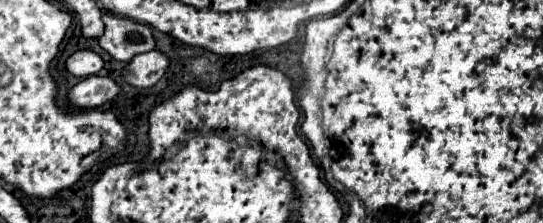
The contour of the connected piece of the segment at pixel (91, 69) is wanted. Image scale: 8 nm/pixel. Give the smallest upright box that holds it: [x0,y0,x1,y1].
[64,49,104,77]

